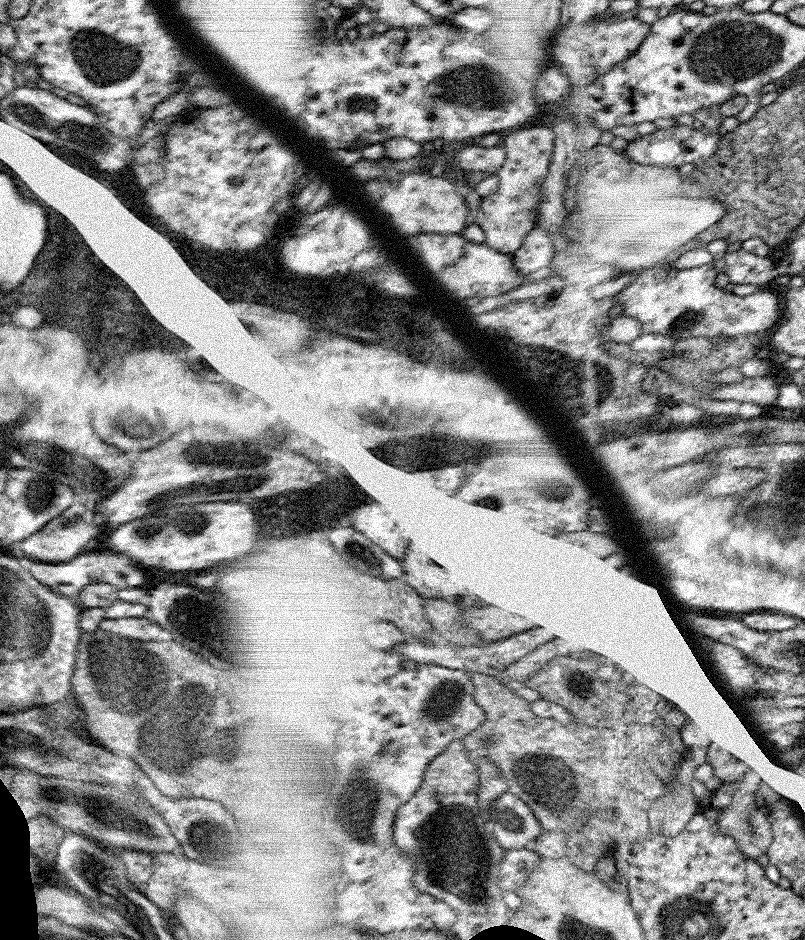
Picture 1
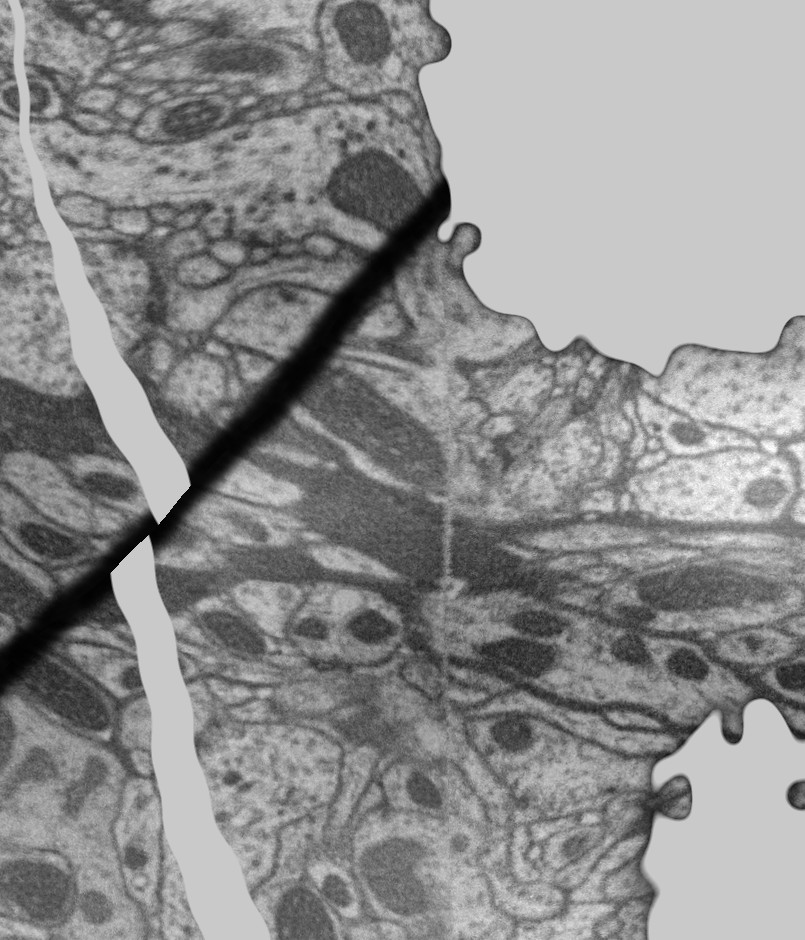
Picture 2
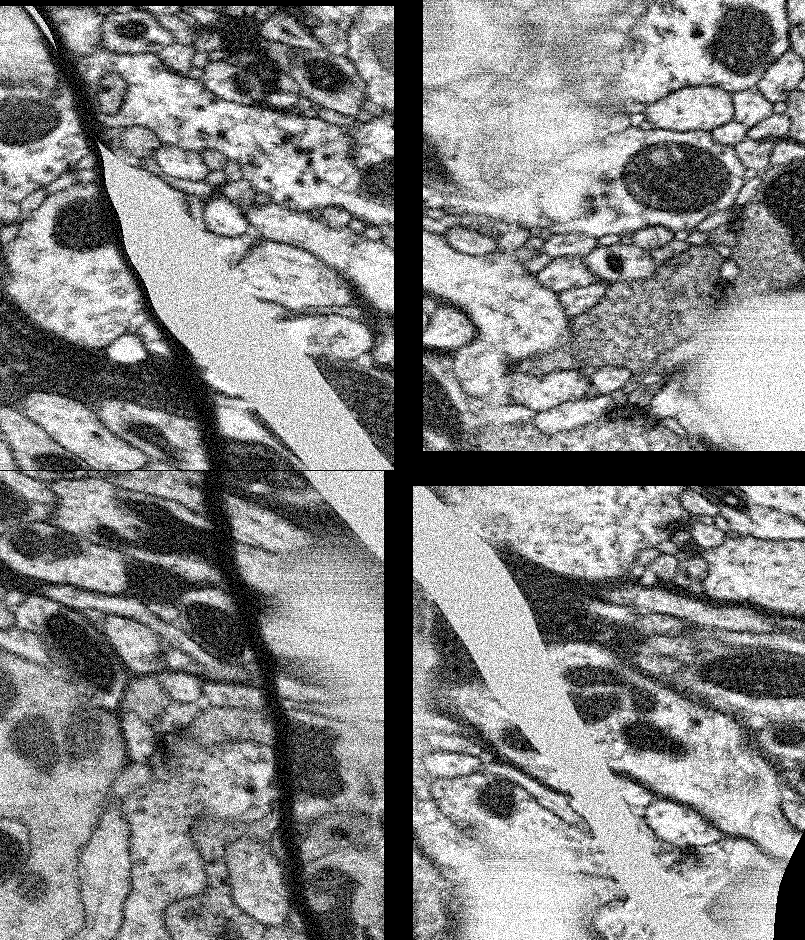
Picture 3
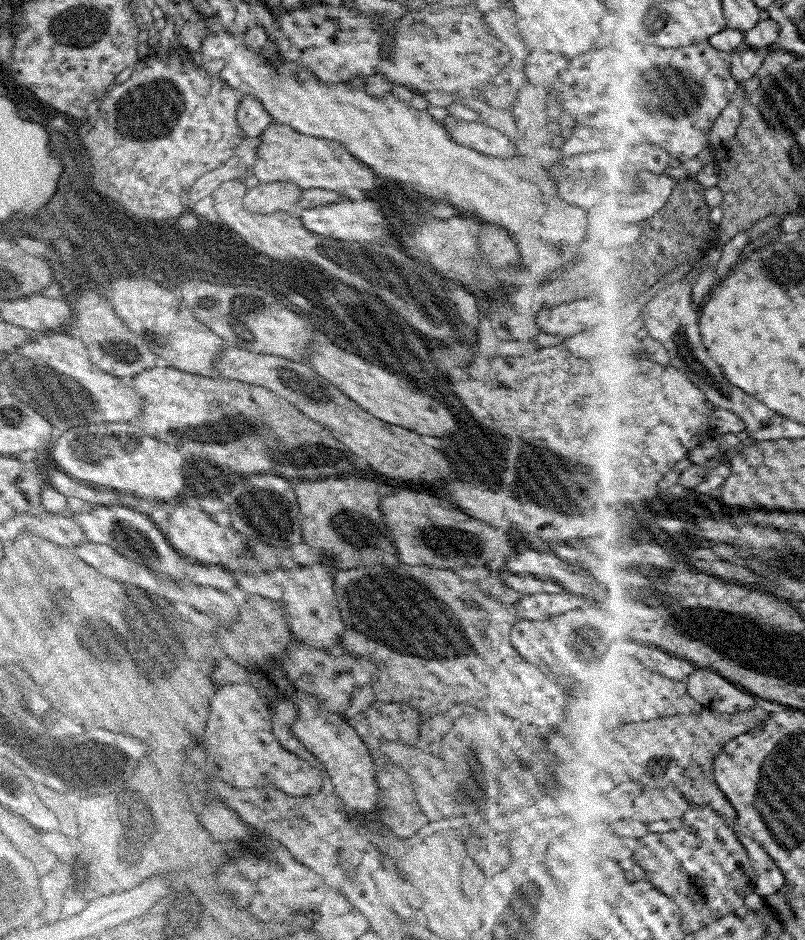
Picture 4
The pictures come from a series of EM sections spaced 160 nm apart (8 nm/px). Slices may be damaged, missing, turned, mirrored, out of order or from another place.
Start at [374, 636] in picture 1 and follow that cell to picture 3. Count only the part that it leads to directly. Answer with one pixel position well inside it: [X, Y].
[184, 688]

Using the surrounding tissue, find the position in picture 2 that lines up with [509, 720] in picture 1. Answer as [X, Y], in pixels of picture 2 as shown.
[354, 797]

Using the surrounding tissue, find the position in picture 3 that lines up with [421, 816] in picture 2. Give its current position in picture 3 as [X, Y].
[338, 850]

